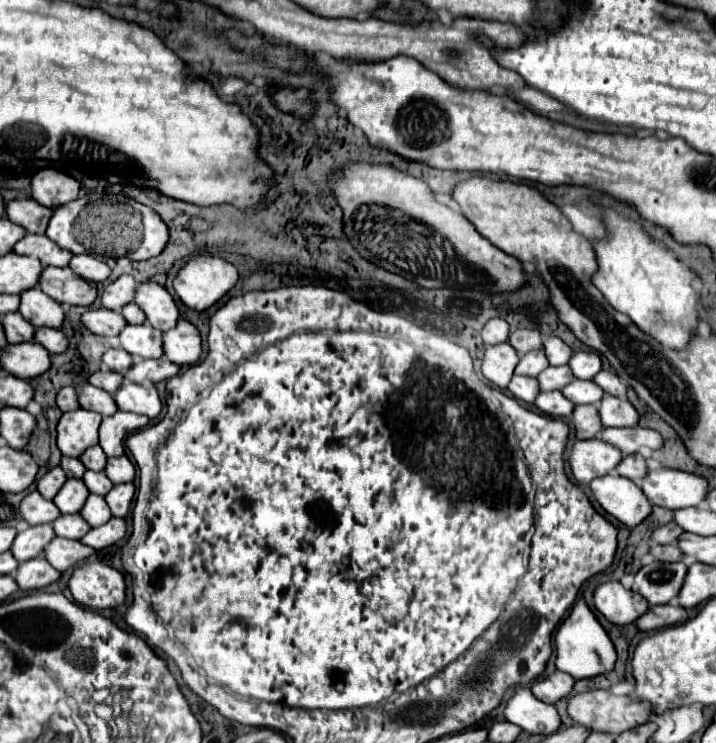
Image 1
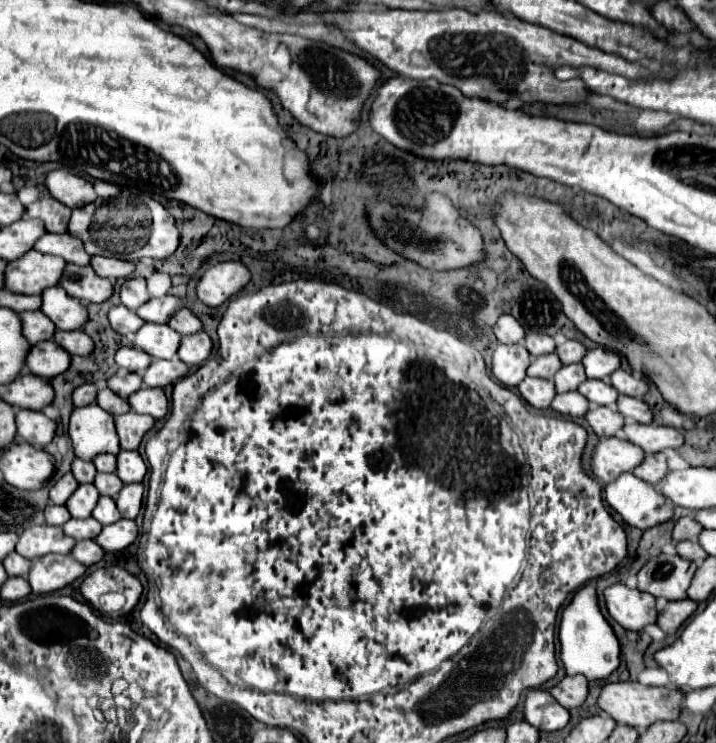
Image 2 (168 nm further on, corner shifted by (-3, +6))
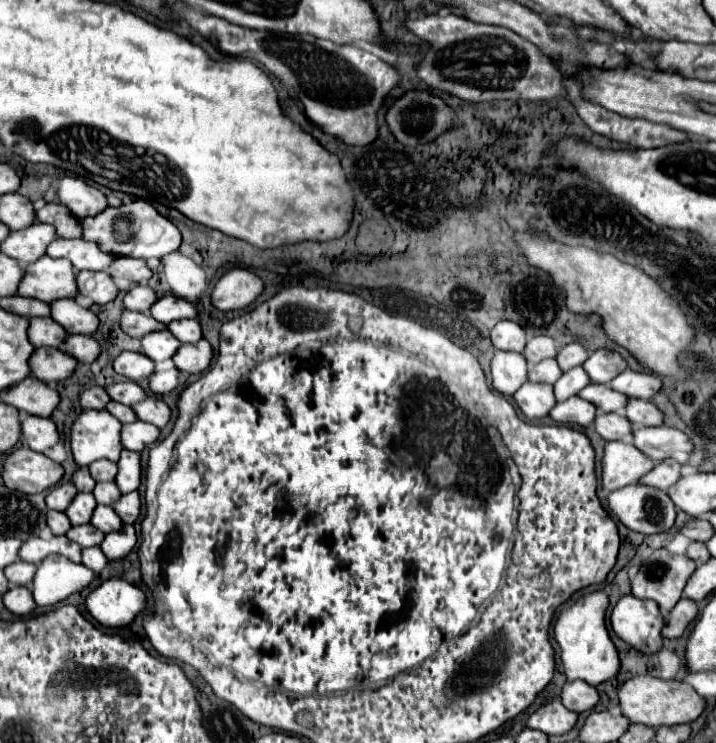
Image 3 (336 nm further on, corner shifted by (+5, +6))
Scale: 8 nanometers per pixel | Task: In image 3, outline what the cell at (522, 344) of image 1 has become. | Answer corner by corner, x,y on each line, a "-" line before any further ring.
535,336
525,344
523,356
529,364
537,364
545,358
555,358
557,350
555,350
555,342
549,336

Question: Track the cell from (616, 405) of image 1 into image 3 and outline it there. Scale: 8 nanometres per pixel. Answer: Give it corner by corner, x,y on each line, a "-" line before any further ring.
637,398
627,400
625,416
635,426
661,426
663,424
661,410
655,404
645,402
645,400
637,400

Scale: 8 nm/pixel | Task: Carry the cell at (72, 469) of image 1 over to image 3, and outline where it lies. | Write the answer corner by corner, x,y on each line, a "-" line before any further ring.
79,468
75,474
73,474
73,484
77,486
77,490
81,492
91,492
95,488
95,480
91,478
89,470
87,468

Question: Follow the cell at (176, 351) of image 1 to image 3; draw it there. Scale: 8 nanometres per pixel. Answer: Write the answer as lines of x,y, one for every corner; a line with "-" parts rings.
201,338
197,344
181,344
181,348
173,356
173,362
179,370
197,374
209,366
211,358
213,358
211,346
205,338

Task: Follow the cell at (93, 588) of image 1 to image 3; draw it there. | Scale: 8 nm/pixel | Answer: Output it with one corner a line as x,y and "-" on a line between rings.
109,578
89,592
85,604
99,624
115,628
133,622
145,608
145,594
123,578

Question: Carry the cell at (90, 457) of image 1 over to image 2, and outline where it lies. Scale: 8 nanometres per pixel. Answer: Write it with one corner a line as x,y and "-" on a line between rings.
99,454
95,460
93,460
97,472
115,472
117,468
117,460
113,454

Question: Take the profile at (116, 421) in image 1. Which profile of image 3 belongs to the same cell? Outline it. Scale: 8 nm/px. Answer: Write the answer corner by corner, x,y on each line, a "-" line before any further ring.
141,420
133,424
123,424
121,428
121,446
127,450
141,452
145,446
153,444
159,438
159,428

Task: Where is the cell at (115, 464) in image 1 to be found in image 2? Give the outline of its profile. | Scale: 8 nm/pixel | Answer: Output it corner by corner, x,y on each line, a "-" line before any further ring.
121,450
117,456
117,476
123,480
123,484
143,482
147,472
147,466
137,450

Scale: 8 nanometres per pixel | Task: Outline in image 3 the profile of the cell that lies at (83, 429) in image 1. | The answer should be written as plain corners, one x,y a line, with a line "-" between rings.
83,410
71,426
71,452
79,466
107,458
117,462
121,424
107,410

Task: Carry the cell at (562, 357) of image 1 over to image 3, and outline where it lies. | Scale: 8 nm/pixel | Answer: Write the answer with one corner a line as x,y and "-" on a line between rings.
571,342
571,344
565,344
559,352
557,352
557,362
561,366
561,370
569,370
573,366
581,366
585,360
587,360
587,350
577,344
577,342

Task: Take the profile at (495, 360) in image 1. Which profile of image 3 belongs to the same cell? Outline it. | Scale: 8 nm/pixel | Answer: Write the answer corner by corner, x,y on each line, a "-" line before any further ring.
495,350
491,360
493,388
503,396
513,396
527,382
527,364
519,352

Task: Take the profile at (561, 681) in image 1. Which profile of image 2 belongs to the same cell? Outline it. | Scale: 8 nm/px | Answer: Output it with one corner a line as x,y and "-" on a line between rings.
565,676
549,692
561,706
579,708
579,706
583,706
583,702
589,694
589,682
585,676

